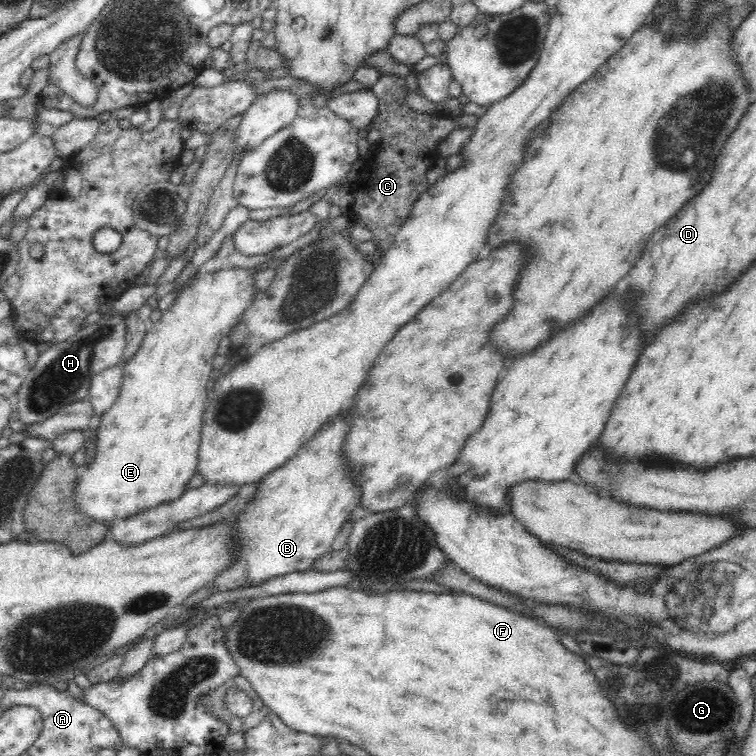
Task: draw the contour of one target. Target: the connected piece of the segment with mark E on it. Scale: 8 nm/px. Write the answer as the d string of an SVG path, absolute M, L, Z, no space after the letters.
M228 267L202 274L166 310L161 311L158 322L148 324L139 349L121 364L123 381L118 401L100 416L96 456L78 476L74 501L82 513L109 524L114 519L171 501L185 491L185 482L195 474L207 402L206 386L211 379L212 362L218 354L218 343L237 328L260 293L254 273L245 268Z

